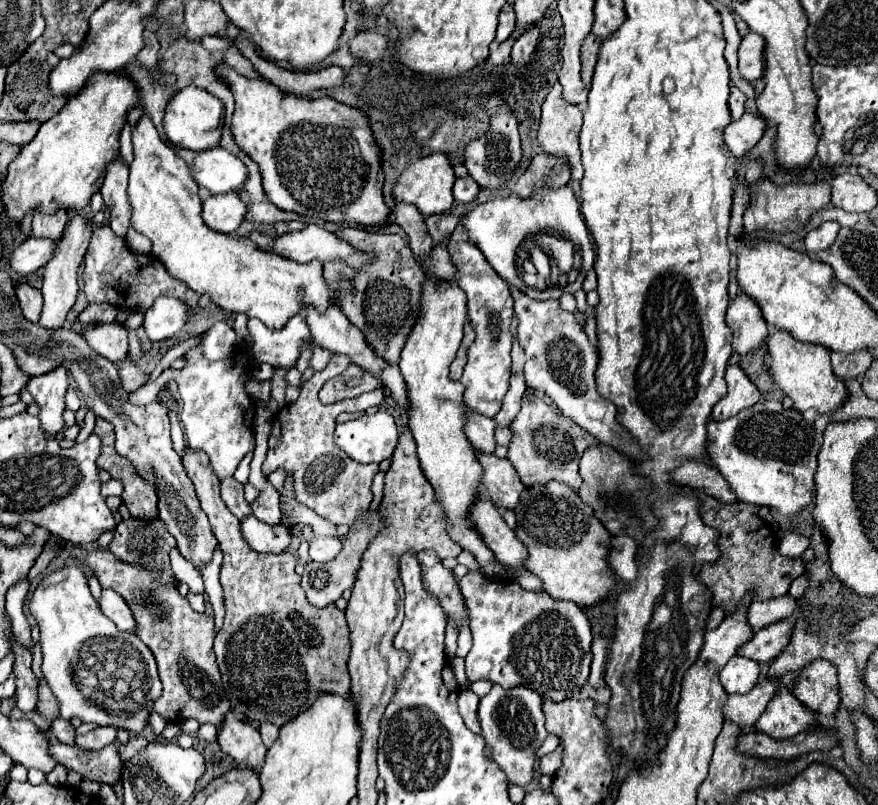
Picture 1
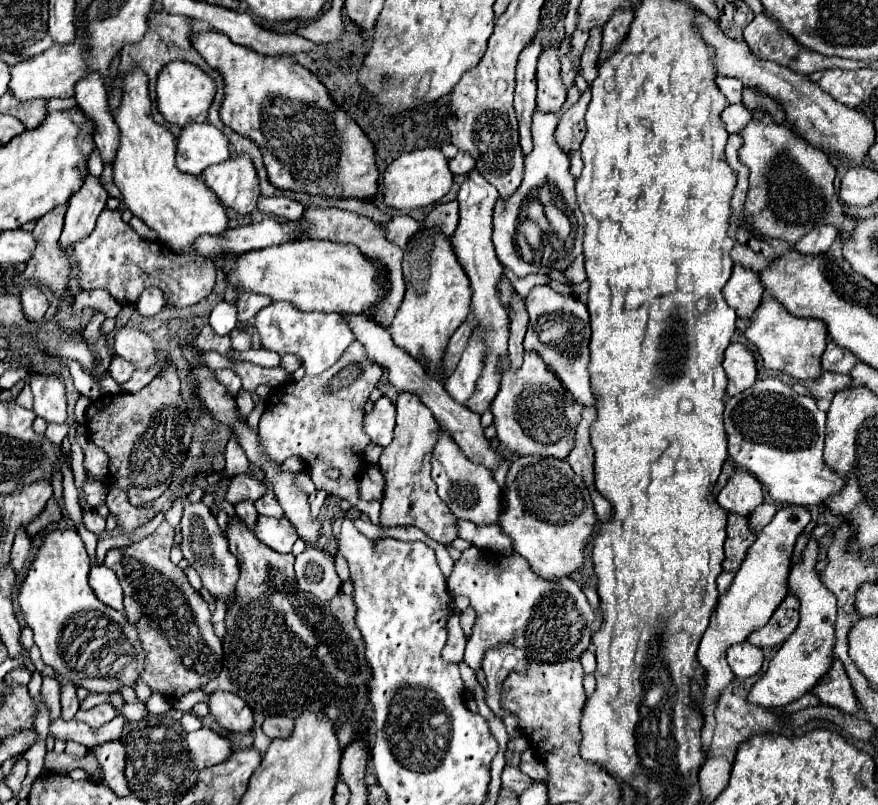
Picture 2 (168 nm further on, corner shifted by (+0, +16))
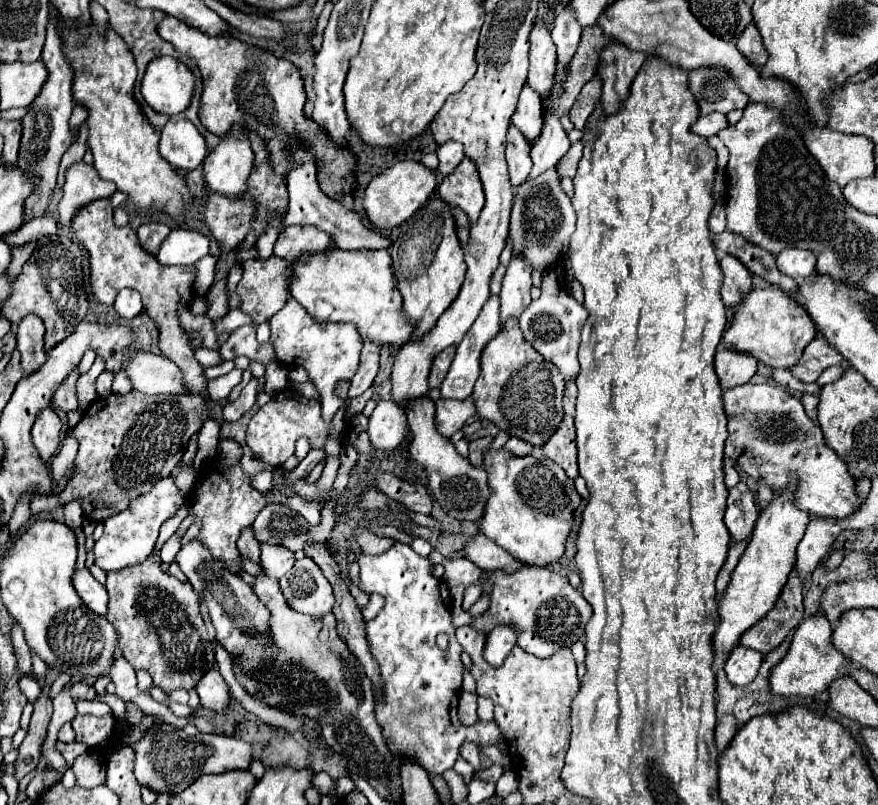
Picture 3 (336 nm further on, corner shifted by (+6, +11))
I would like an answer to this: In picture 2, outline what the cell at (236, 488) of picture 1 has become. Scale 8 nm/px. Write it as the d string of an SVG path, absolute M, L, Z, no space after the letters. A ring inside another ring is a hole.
M244 500L244 502L236 504L236 516L246 524L248 530L254 530L256 520L258 520L258 512L256 512L256 508L254 508L254 502Z

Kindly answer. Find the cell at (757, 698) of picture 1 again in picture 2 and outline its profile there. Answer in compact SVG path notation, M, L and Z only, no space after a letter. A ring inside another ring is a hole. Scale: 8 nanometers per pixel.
M810 522L804 530L808 536L808 548L804 548L804 560L800 564L792 566L790 578L788 578L788 590L798 596L800 600L800 624L794 630L794 634L782 644L778 654L772 658L766 674L752 686L748 700L752 704L760 706L788 706L790 702L802 698L808 694L818 680L830 670L834 660L834 622L836 622L836 596L820 582L820 576L816 572L816 558L820 552L820 546L814 538L816 524Z

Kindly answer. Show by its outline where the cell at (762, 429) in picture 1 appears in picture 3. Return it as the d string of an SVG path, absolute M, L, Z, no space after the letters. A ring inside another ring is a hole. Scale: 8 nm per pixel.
M746 383L724 393L724 411L730 431L724 455L730 457L738 469L756 481L764 481L774 493L782 493L784 487L790 487L790 481L794 481L792 501L798 509L816 517L842 519L862 505L846 463L826 447L820 427L806 415L794 395L768 383Z

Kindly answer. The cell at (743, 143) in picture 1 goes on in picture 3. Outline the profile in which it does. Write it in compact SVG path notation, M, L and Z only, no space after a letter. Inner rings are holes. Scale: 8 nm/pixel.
M712 113L712 115L708 115L708 117L700 117L700 119L694 123L692 131L698 133L698 135L702 135L702 137L710 137L710 135L720 133L720 131L726 129L726 127L728 127L726 115L722 115L722 113Z

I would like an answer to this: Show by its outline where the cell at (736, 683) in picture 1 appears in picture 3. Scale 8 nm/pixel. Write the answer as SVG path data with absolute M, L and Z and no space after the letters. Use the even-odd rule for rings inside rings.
M738 645L730 653L724 671L732 685L748 685L750 681L754 681L760 663L762 663L762 653Z

